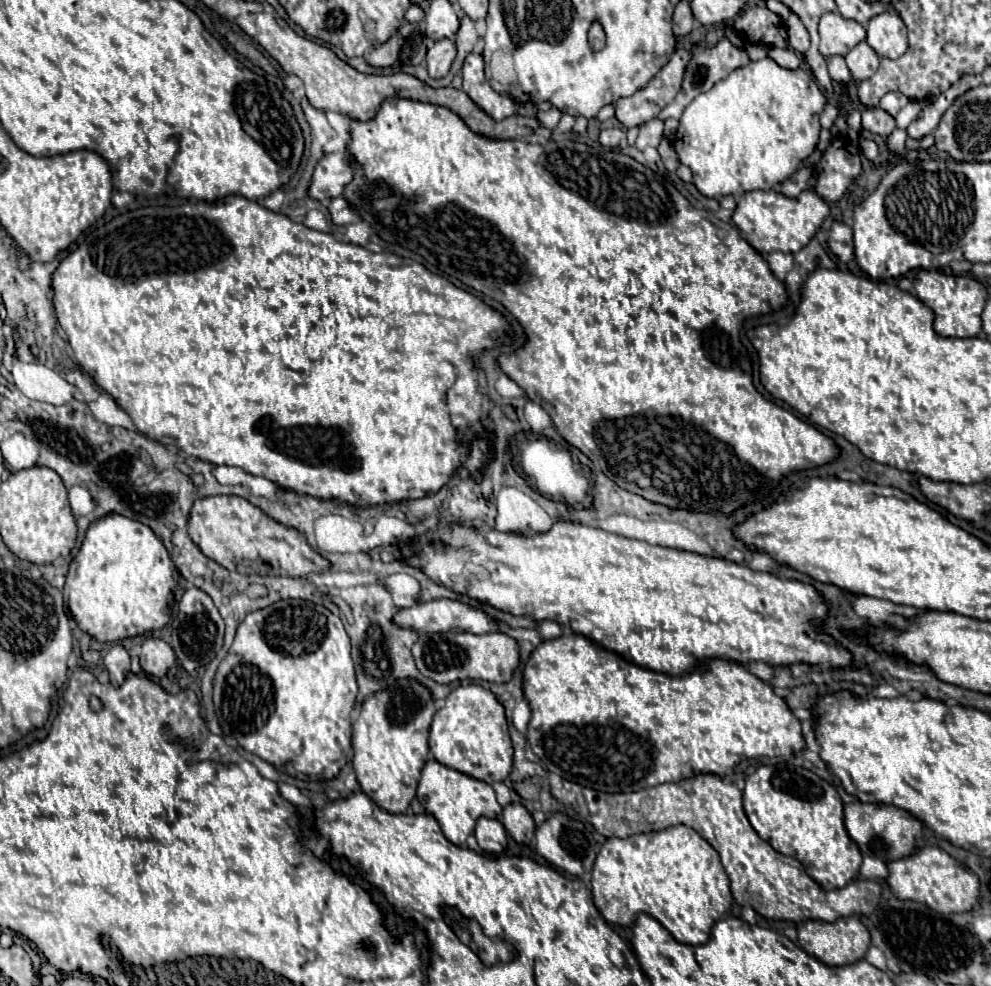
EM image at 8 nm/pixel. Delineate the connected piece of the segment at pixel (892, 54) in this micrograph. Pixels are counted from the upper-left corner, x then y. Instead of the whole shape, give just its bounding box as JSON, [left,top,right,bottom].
[867,14,907,58]

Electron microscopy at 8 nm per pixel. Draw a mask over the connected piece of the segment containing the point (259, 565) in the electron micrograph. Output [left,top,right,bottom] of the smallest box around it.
[187,496,329,578]

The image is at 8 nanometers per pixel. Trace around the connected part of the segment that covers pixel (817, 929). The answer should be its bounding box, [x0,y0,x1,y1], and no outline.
[797,916,871,966]

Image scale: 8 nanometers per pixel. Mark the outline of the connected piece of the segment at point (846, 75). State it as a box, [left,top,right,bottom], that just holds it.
[827,56,853,84]

